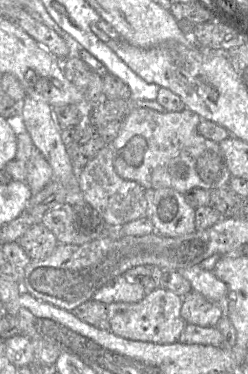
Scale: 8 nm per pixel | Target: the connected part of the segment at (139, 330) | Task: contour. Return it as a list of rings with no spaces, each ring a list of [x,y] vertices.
[[[165,288],[149,291],[145,297],[136,303],[114,302],[106,305],[110,331],[115,335],[157,344],[170,344],[179,341],[186,326],[180,315],[182,298]]]

